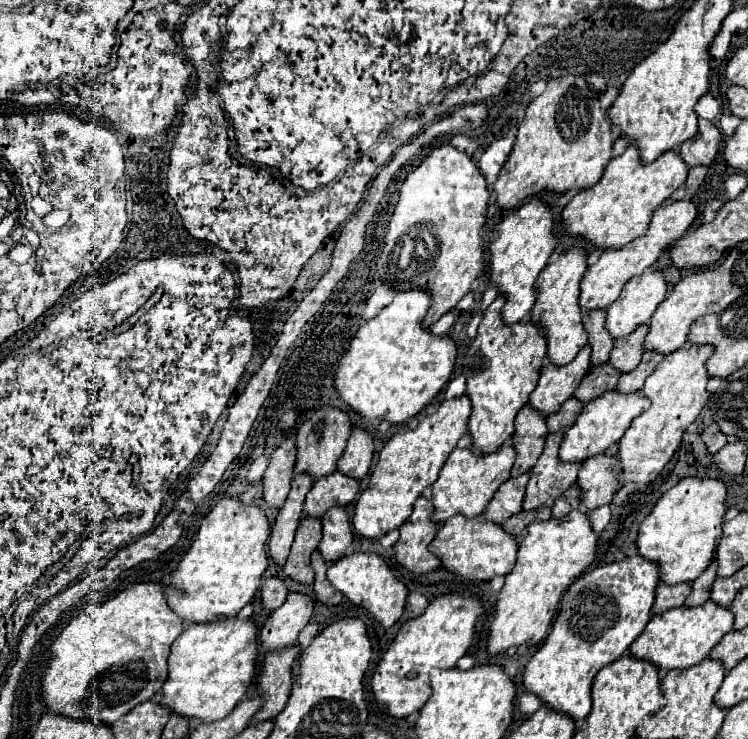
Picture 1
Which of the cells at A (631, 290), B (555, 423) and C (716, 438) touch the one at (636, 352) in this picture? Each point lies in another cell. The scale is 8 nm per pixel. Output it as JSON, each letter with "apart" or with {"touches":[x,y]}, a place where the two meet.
{"A":{"touches":[632,330]},"B":"apart","C":"apart"}

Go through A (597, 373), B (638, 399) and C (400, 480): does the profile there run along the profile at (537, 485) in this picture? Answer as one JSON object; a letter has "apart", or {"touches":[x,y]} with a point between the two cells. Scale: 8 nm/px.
{"A":"apart","B":{"touches":[559,449]},"C":"apart"}

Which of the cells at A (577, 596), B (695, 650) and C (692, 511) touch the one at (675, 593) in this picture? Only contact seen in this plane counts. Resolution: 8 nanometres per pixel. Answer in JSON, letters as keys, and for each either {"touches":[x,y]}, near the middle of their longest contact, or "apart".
{"A":{"touches":[655,597]},"B":{"touches":[669,609]},"C":{"touches":[676,582]}}

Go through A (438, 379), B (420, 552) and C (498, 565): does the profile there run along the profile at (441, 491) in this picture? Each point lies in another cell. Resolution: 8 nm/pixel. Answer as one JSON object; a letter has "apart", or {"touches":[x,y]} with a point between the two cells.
{"A":"apart","B":{"touches":[433,512]},"C":{"touches":[461,514]}}

